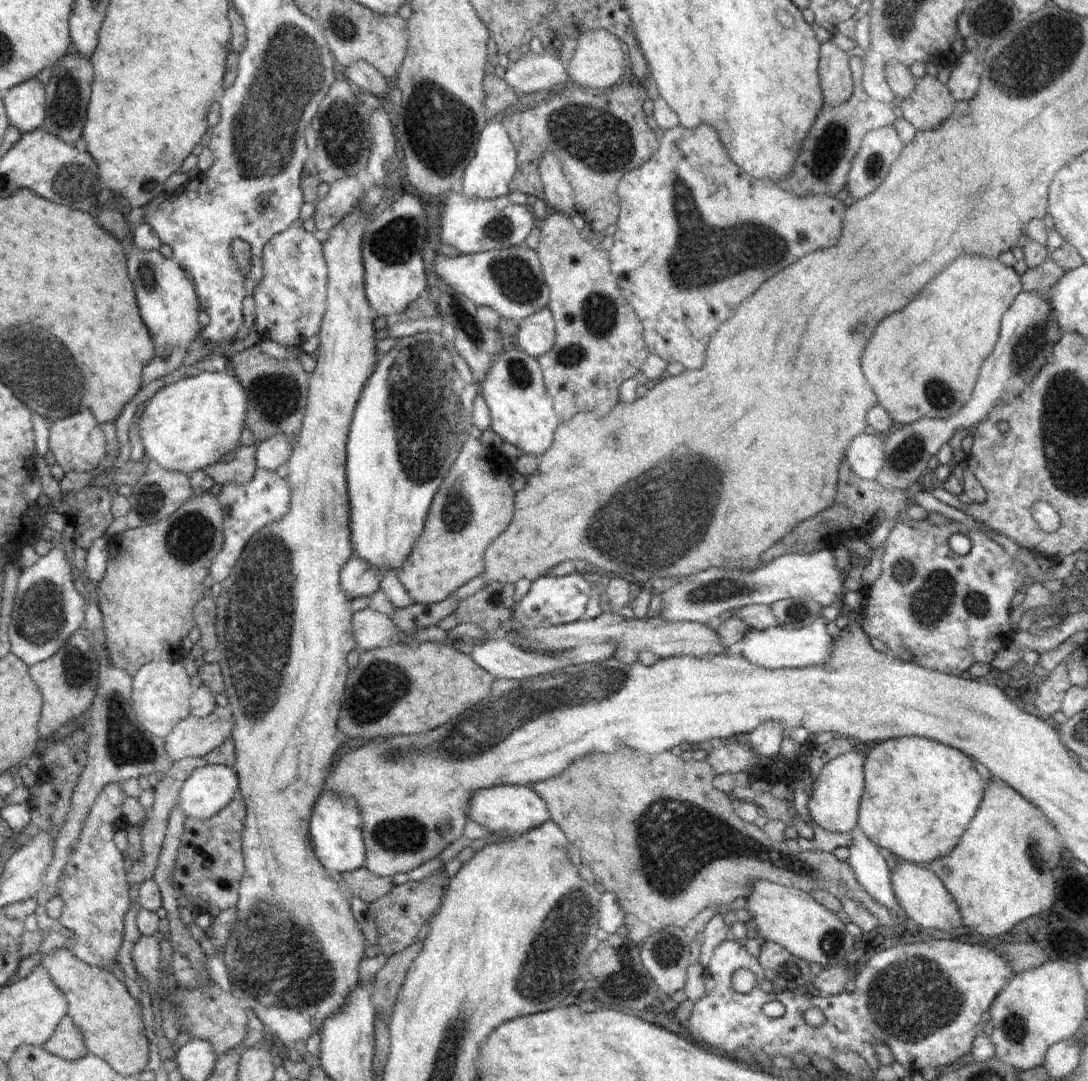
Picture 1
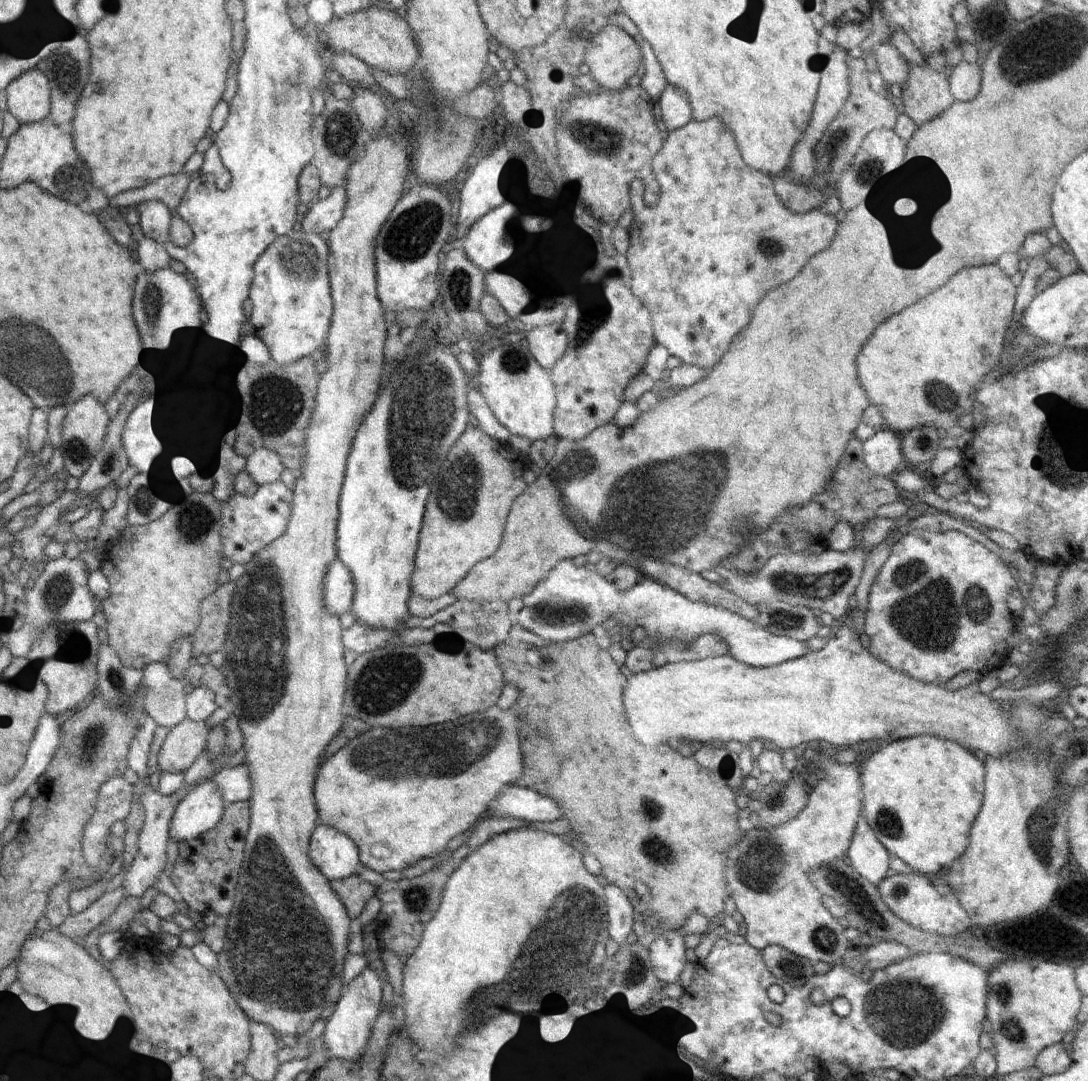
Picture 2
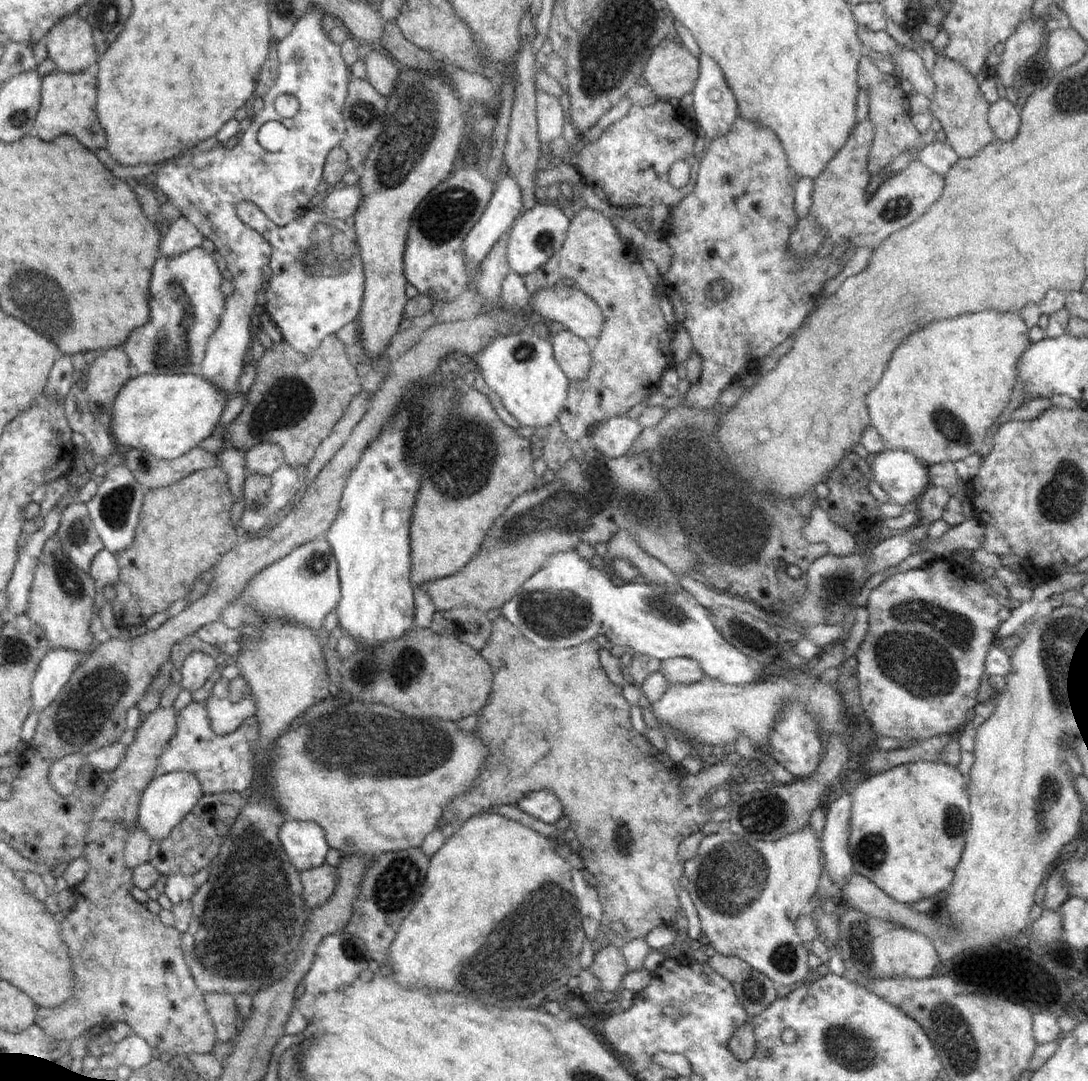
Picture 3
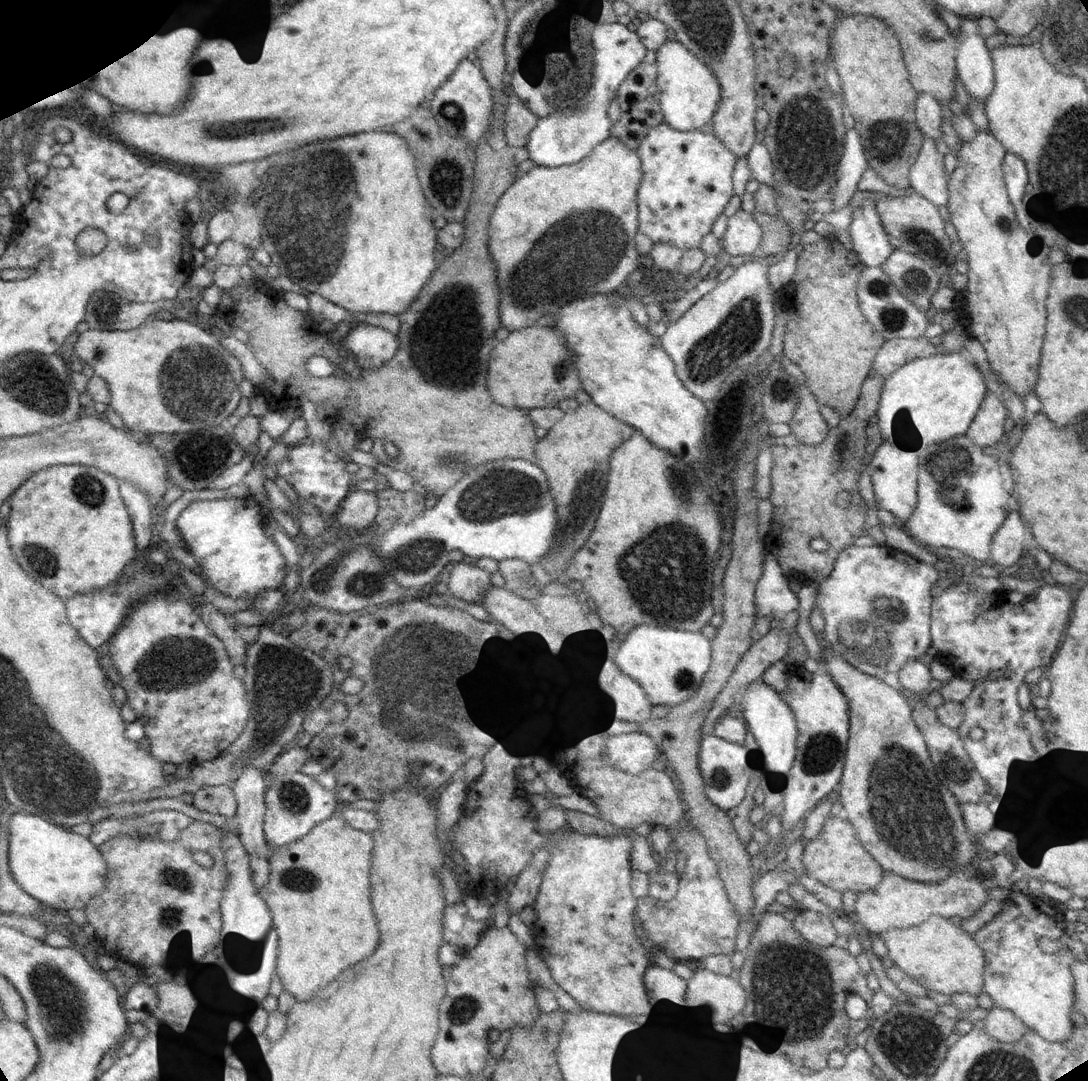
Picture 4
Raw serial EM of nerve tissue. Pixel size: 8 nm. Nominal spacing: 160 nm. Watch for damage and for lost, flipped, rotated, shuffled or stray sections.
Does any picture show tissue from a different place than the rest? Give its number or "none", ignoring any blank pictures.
none

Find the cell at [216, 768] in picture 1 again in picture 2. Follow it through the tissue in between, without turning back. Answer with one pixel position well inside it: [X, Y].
[201, 810]

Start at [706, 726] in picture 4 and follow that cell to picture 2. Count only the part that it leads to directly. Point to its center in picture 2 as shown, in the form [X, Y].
[610, 331]

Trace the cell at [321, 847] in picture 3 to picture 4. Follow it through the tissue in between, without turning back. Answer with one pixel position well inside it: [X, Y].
[560, 137]

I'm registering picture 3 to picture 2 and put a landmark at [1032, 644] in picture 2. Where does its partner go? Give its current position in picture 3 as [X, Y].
[1022, 685]

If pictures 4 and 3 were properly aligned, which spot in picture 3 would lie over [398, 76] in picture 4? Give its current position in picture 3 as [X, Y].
[382, 1000]

